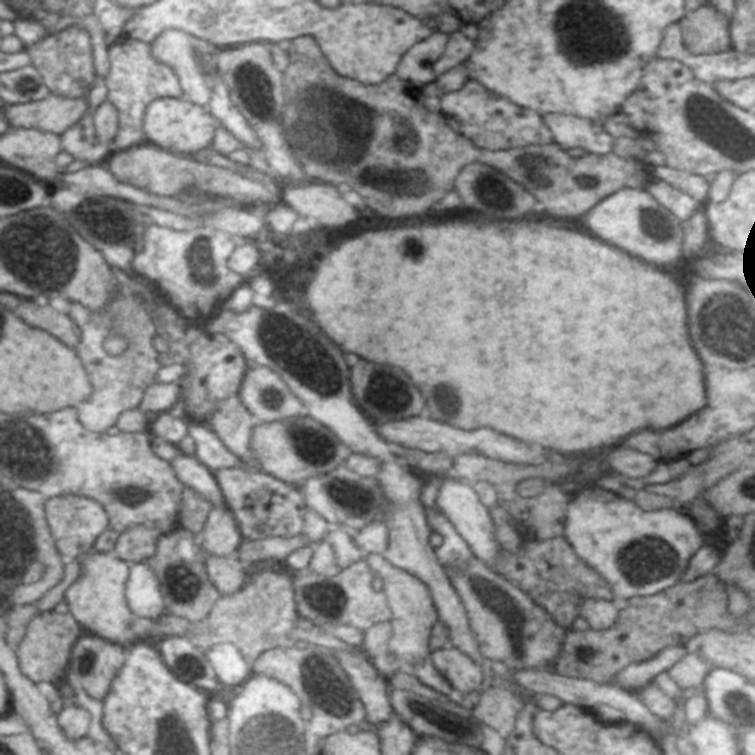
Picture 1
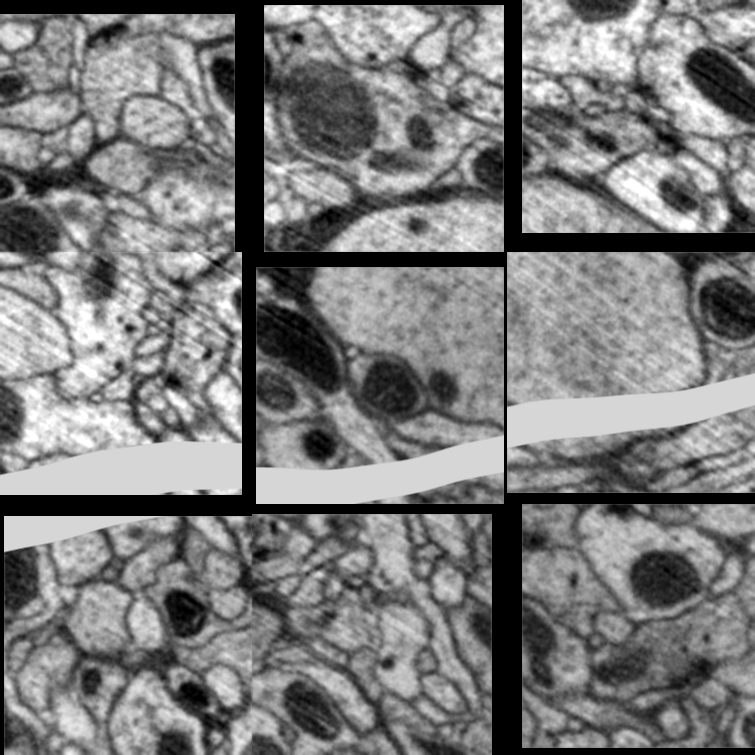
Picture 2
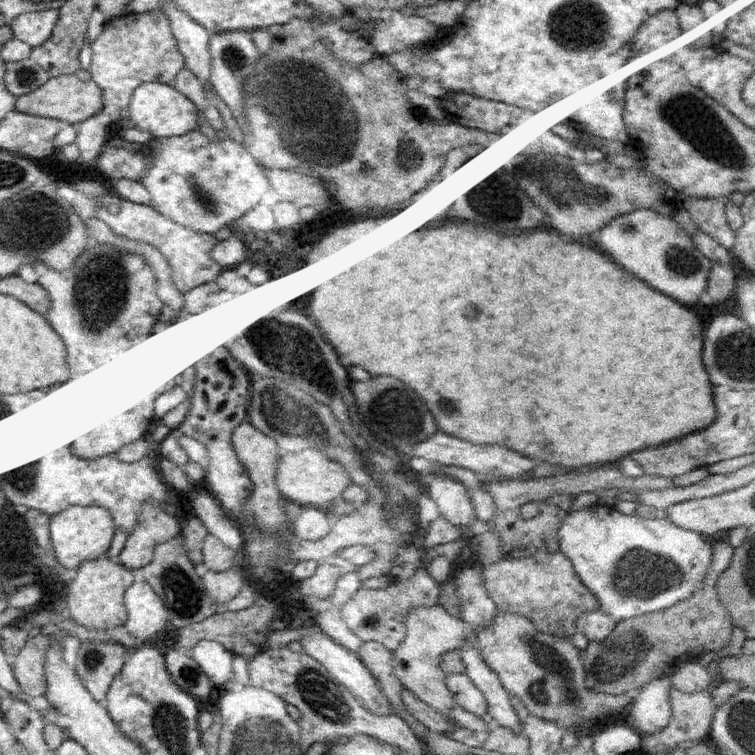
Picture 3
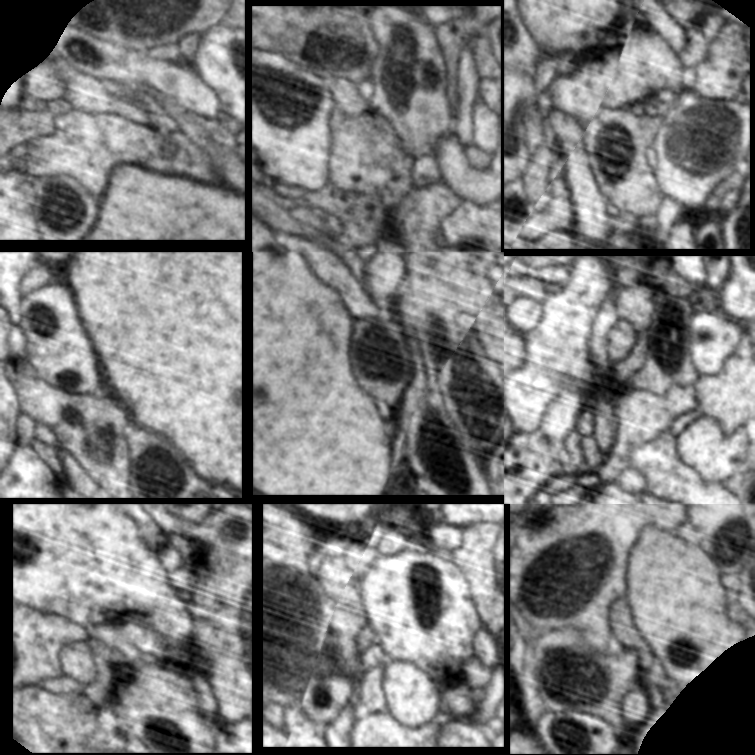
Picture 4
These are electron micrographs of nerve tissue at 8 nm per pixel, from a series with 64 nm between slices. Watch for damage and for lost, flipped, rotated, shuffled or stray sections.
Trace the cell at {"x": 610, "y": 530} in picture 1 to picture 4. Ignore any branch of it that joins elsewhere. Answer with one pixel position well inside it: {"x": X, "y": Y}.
{"x": 281, "y": 109}

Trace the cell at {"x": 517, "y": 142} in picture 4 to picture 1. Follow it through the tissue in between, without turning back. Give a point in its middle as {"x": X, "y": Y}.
{"x": 413, "y": 614}

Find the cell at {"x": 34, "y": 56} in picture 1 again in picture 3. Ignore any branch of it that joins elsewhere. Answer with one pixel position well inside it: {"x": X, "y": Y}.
{"x": 60, "y": 56}

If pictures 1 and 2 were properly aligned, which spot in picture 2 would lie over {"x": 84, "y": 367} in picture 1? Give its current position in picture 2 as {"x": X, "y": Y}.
{"x": 70, "y": 333}

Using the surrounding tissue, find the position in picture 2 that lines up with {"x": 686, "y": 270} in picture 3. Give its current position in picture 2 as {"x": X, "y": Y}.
{"x": 686, "y": 209}

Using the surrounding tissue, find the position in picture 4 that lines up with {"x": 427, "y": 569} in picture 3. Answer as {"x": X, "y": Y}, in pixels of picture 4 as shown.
{"x": 442, "y": 238}

